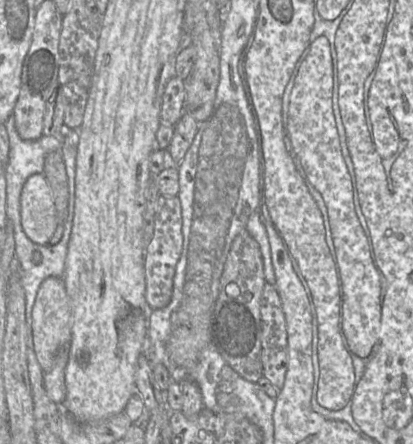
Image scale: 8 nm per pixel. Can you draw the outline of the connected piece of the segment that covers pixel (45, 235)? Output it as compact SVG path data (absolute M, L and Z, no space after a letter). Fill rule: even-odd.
M42 174L31 175L22 187L20 221L30 241L48 245L58 226L58 220L51 189Z

